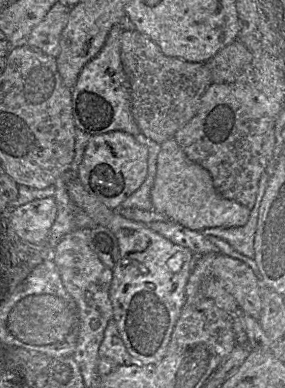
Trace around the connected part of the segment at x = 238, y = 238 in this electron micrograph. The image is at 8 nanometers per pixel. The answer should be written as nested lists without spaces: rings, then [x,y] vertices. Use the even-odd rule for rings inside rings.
[[[269,162],[260,176],[255,203],[250,210],[247,222],[239,227],[207,227],[201,230],[204,235],[212,235],[225,240],[235,251],[253,260],[258,210],[269,179],[269,175],[266,173]]]

